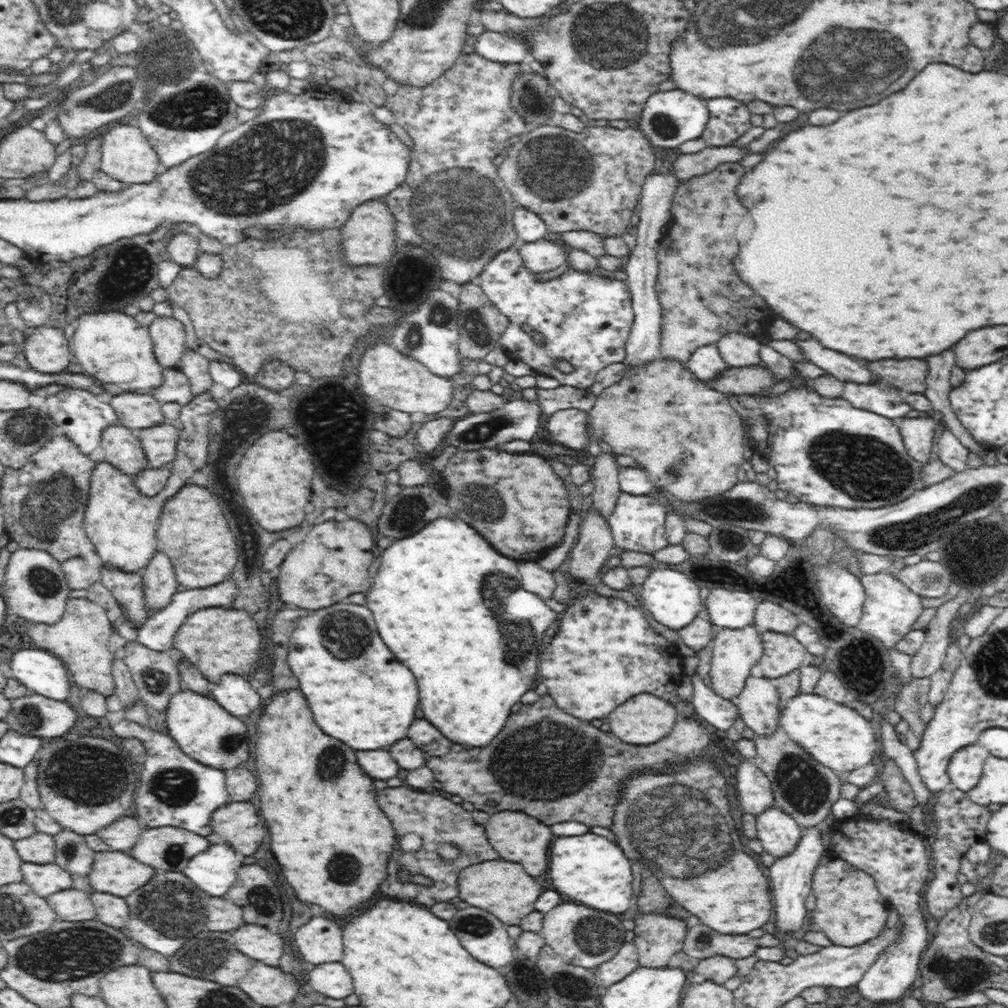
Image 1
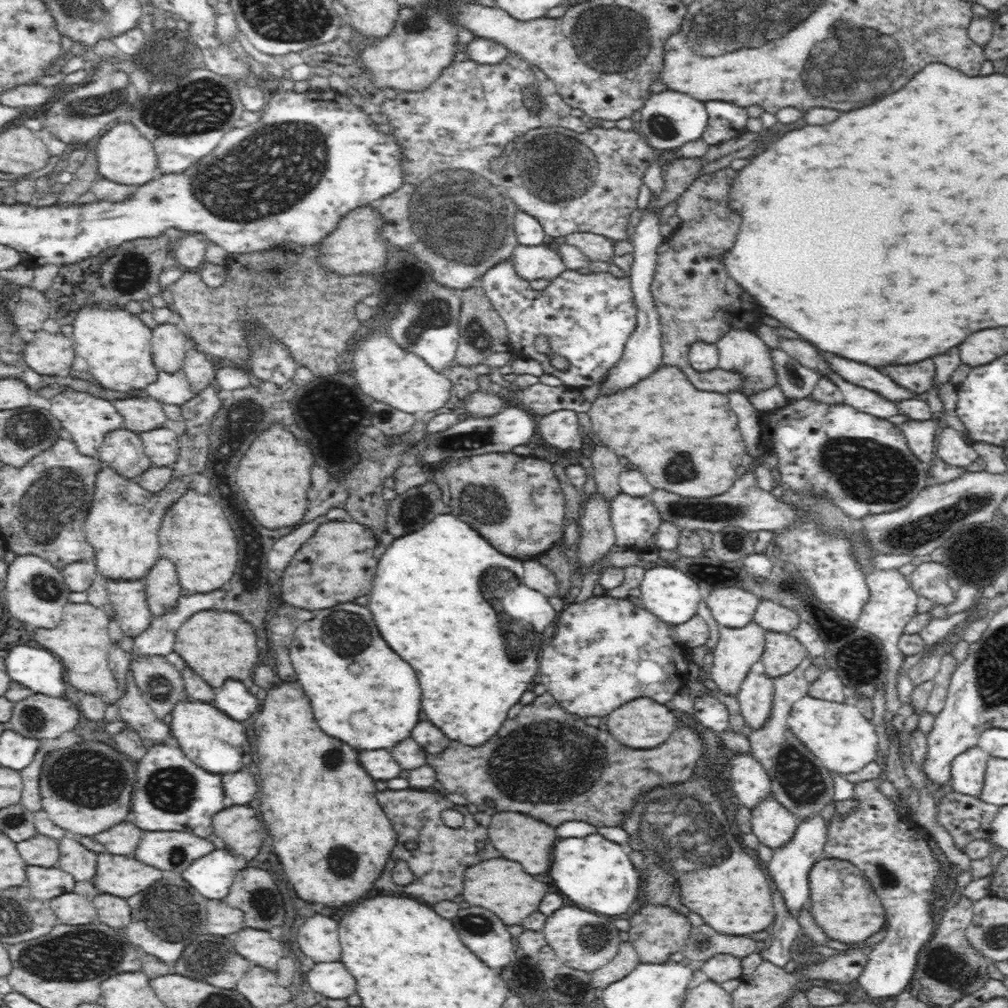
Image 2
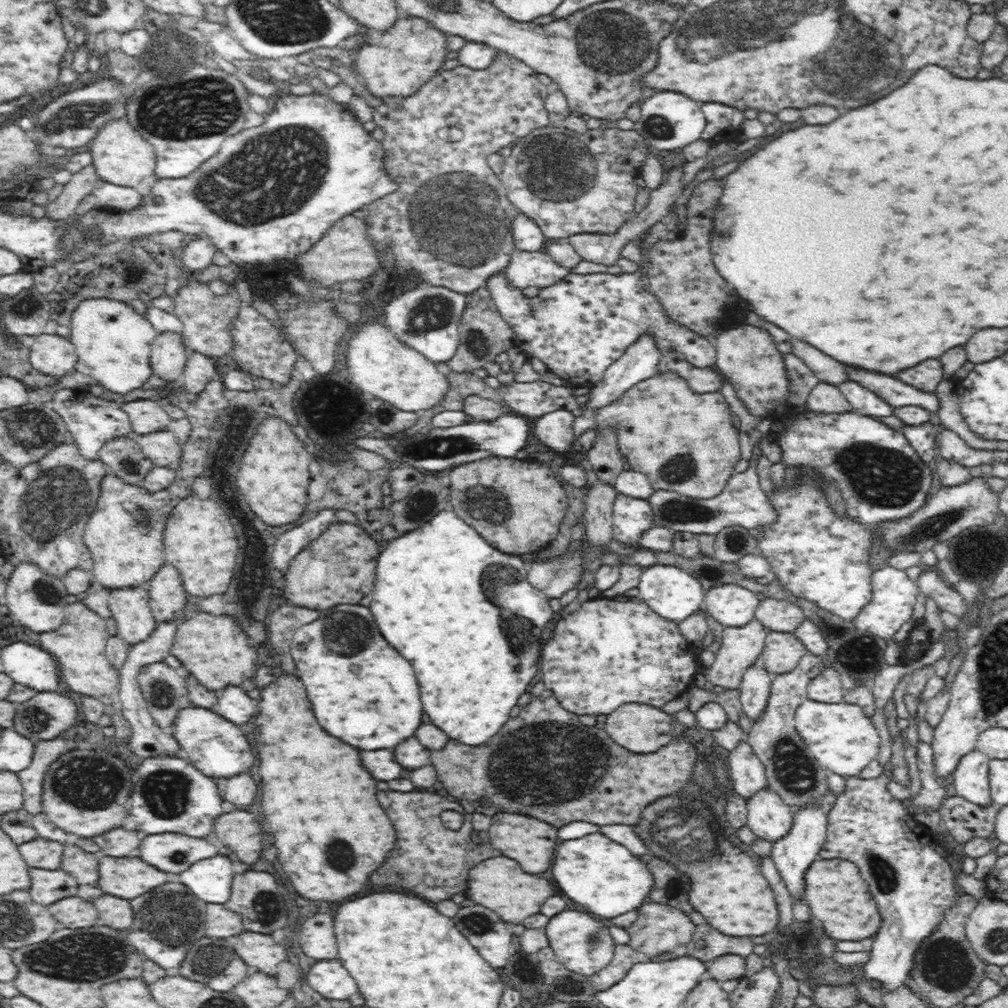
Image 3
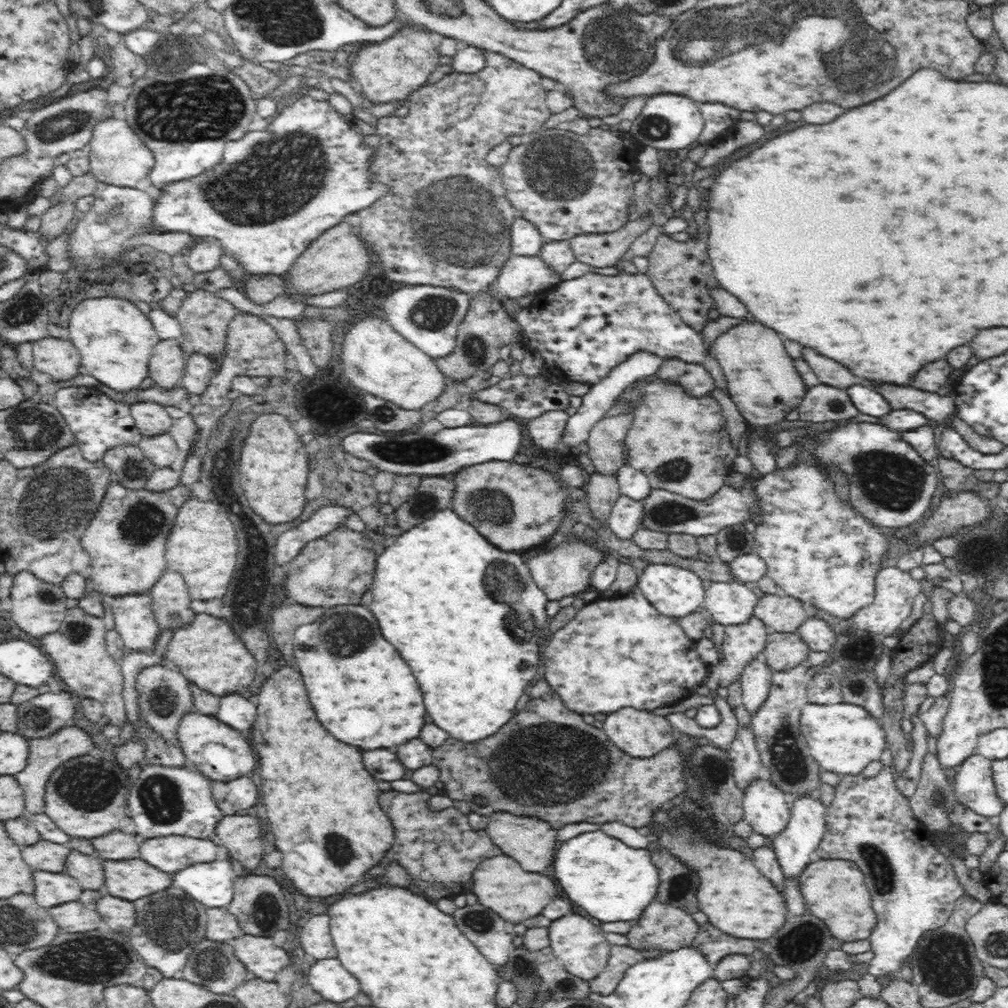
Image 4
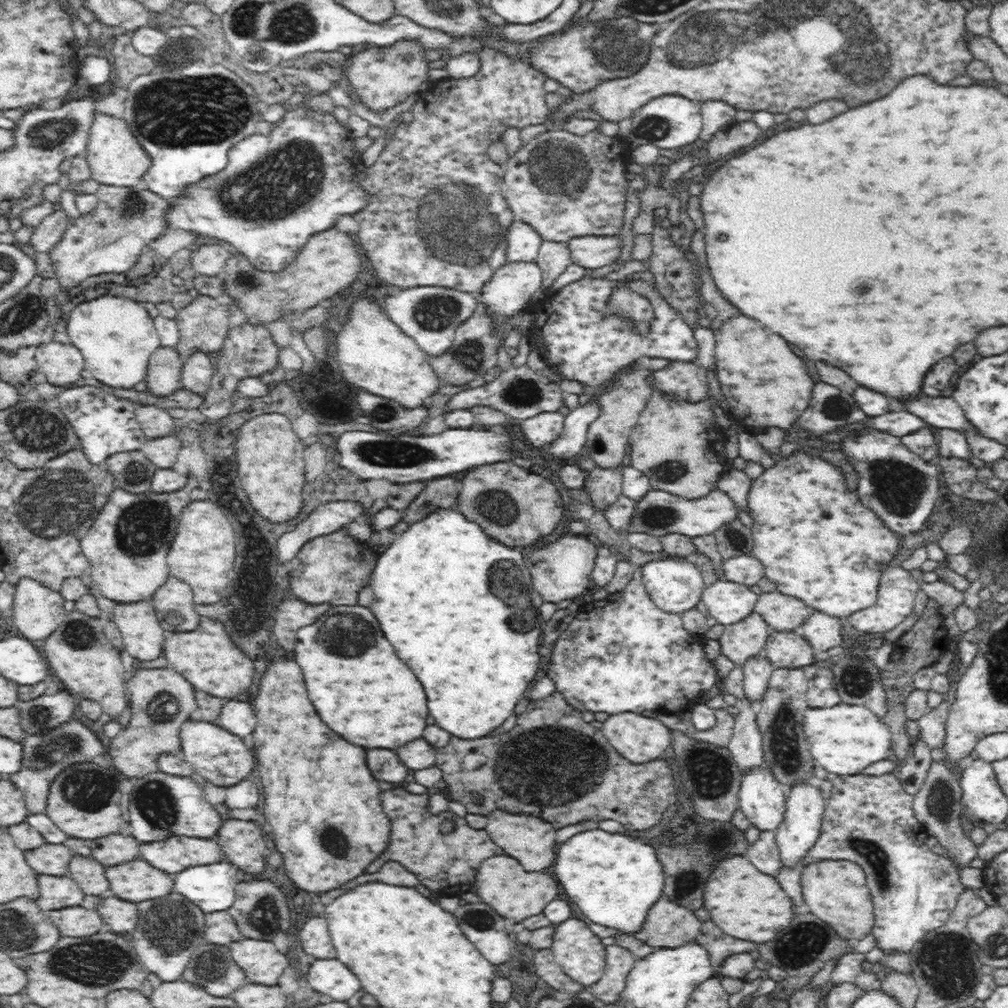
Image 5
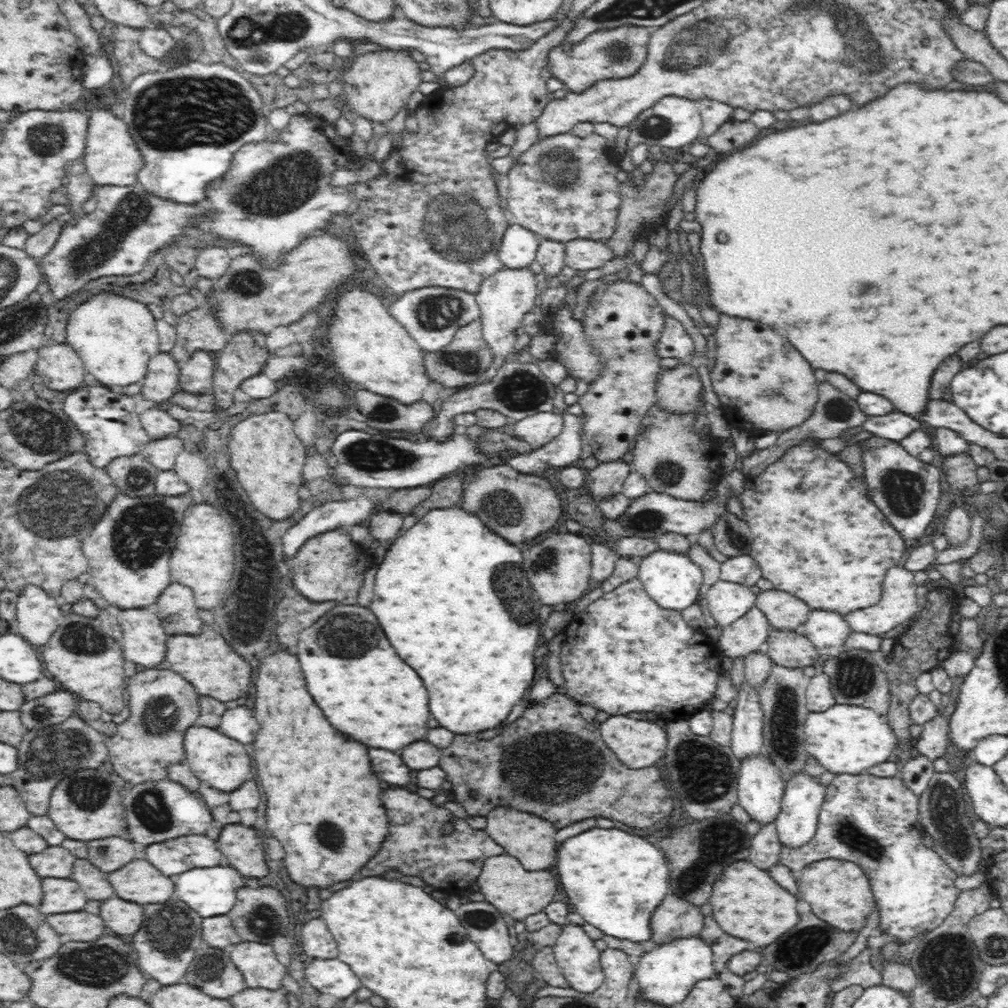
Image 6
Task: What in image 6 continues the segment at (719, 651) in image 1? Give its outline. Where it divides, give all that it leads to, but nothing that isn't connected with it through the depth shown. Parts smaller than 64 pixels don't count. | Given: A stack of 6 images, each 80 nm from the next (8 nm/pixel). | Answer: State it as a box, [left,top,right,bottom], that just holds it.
[717,605,772,657]

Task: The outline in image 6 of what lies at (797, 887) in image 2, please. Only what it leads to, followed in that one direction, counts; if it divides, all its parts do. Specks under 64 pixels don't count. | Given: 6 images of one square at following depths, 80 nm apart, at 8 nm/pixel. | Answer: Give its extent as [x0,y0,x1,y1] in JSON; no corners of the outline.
[774,772,826,845]

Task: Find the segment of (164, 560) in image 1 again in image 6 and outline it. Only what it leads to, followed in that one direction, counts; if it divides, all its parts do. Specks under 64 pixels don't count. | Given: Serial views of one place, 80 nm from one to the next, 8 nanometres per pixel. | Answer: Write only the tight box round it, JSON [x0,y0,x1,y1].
[154,582,204,636]

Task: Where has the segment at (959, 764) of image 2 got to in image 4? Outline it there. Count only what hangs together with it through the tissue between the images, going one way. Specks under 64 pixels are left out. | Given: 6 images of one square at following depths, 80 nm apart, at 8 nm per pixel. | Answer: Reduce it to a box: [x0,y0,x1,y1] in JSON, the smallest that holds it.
[954,753,1006,817]

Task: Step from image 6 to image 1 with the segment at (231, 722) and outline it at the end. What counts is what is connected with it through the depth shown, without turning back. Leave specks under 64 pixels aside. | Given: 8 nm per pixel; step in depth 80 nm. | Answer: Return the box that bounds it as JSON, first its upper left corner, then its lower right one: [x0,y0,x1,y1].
[210,674,262,718]

